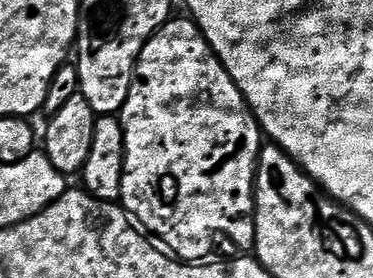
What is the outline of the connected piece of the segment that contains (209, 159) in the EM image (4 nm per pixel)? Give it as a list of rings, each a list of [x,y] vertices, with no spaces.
[[[189,17],[177,18],[170,18],[169,22],[164,23],[143,45],[141,56],[137,59],[137,67],[133,71],[133,84],[127,93],[127,101],[119,112],[121,128],[125,134],[125,164],[119,203],[154,240],[164,244],[168,254],[182,261],[205,261],[212,256],[209,254],[213,251],[213,242],[216,241],[217,235],[226,235],[237,247],[249,249],[254,246],[256,241],[254,180],[257,177],[258,159],[263,146],[263,132],[261,126],[257,124],[257,118],[249,110],[249,104],[246,103],[243,93],[235,85],[235,81],[231,81],[231,73],[223,69],[219,57],[211,49],[211,45],[205,40],[197,24]]]

